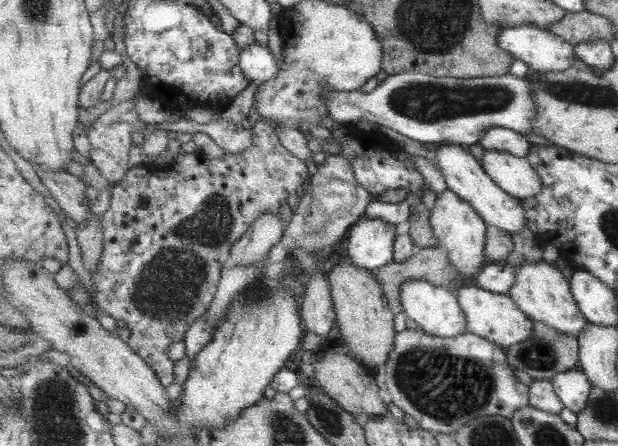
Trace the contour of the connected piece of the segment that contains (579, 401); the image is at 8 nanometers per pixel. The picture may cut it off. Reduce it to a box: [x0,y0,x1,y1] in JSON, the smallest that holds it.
[551,368,594,414]

